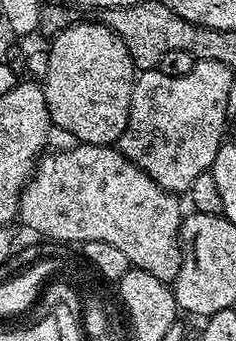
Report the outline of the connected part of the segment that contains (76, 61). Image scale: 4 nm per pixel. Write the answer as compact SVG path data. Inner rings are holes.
M101 20L74 21L73 25L68 26L63 32L52 35L51 42L53 46L48 47L49 59L43 87L52 125L57 130L66 130L73 140L86 146L113 146L120 143L127 128L135 77L135 63L127 52L127 44L123 44L116 32L107 28Z

